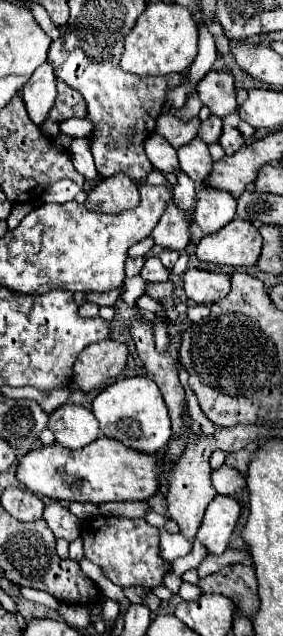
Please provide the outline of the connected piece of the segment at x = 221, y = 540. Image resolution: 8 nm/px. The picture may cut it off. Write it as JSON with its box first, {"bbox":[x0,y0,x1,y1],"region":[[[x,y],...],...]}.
{"bbox":[197,495,239,555],"region":[[[215,495],[215,499],[209,503],[203,523],[197,531],[197,539],[207,547],[209,553],[217,555],[229,547],[239,511],[239,503],[227,495]]]}

